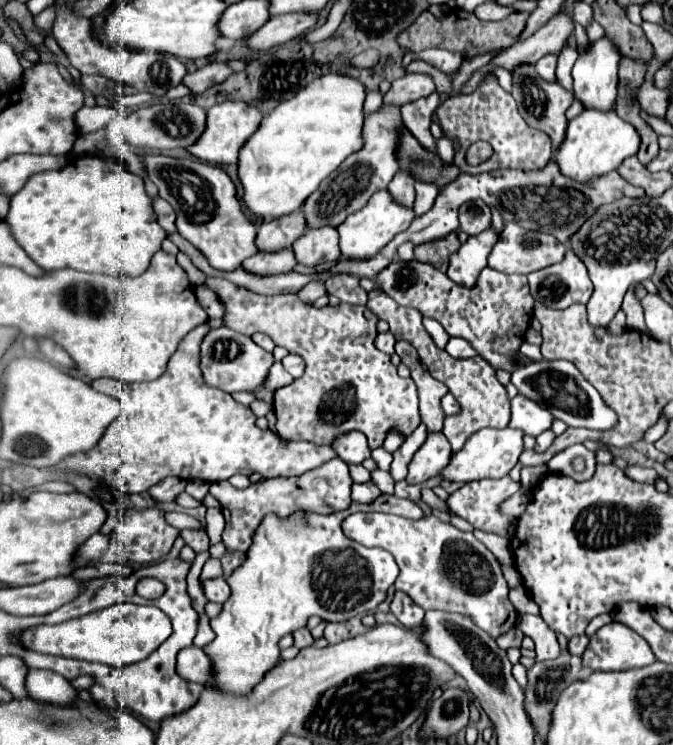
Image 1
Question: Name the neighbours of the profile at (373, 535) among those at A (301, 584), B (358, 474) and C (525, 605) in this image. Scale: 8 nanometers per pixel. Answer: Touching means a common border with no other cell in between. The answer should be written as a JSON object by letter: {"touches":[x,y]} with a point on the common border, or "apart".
{"A":{"touches":[377,546]},"B":"apart","C":{"touches":[513,603]}}

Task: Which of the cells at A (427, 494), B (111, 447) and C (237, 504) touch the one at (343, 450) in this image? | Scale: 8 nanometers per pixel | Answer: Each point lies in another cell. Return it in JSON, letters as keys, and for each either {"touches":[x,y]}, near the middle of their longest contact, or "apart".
{"A":"apart","B":{"touches":[335,450]},"C":{"touches":[343,460]}}

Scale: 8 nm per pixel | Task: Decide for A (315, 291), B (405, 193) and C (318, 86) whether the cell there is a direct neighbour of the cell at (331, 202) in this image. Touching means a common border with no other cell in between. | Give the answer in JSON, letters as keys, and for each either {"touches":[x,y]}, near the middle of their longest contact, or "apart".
{"A":"apart","B":{"touches":[392,178]},"C":{"touches":[339,165]}}

